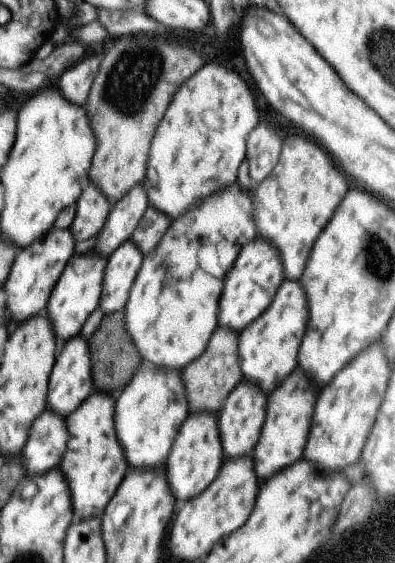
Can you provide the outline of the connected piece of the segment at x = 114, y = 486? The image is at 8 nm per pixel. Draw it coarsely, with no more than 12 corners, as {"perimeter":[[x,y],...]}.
{"perimeter":[[115,394],[68,417],[59,468],[79,520],[103,518],[131,469]]}

